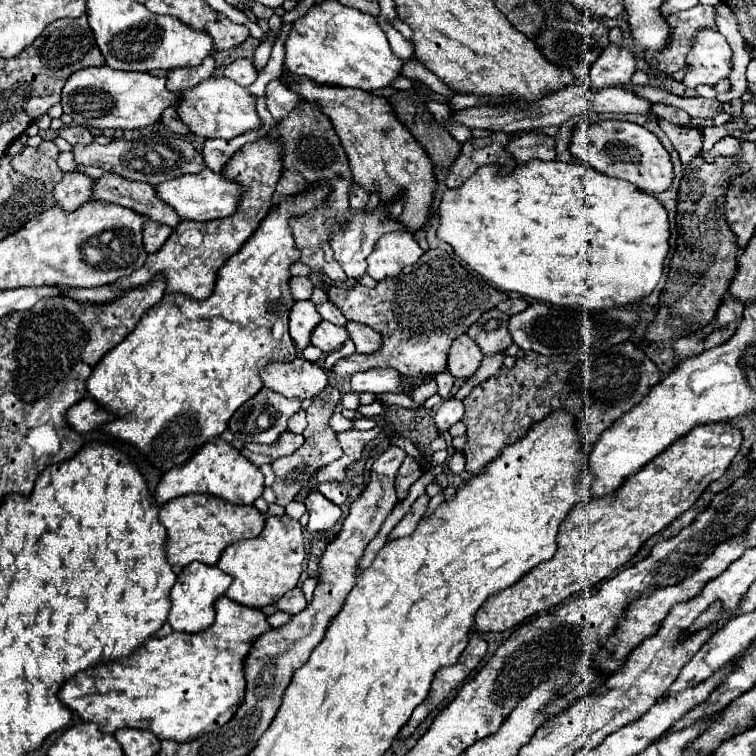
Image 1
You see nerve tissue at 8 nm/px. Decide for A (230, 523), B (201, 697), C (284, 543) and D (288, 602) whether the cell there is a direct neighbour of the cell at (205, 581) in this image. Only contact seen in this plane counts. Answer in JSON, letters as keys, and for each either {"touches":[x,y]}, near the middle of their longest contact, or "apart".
{"A":{"touches":[201,562]},"B":{"touches":[208,626]},"C":{"touches":[228,575]},"D":"apart"}

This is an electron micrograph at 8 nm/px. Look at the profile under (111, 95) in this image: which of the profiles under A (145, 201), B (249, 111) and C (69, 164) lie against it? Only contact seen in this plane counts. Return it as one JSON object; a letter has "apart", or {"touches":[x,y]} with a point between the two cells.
{"A":"apart","B":{"touches":[183,99]},"C":"apart"}

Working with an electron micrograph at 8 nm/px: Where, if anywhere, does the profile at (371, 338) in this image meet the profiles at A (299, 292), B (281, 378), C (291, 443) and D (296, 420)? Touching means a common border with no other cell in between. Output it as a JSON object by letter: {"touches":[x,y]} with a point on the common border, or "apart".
{"A":"apart","B":"apart","C":"apart","D":"apart"}

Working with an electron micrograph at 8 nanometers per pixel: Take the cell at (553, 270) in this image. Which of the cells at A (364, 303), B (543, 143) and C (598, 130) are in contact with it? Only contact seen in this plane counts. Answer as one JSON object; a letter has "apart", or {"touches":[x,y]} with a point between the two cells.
{"A":{"touches":[485,279]},"B":{"touches":[536,159]},"C":{"touches":[616,177]}}

